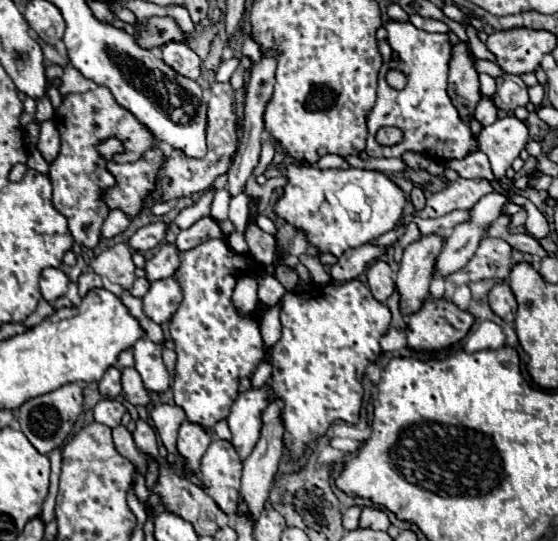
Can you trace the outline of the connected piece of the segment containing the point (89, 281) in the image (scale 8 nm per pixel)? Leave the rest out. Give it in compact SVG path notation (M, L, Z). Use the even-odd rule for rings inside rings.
M84 272L80 278L78 278L78 292L80 296L84 298L88 290L92 288L100 288L102 286L102 278L96 274L96 272Z

